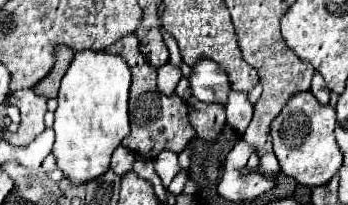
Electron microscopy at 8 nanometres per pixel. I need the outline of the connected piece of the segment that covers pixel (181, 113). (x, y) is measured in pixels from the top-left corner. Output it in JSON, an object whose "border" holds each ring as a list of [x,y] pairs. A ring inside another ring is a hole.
{"border":[[[126,35],[116,43],[112,43],[110,47],[106,47],[104,51],[112,55],[120,55],[132,71],[132,87],[130,87],[132,133],[122,141],[122,145],[136,155],[146,155],[142,159],[154,159],[160,151],[174,151],[174,153],[184,151],[186,145],[196,137],[196,131],[188,119],[188,105],[176,93],[168,97],[158,91],[156,73],[150,67],[150,63],[146,63],[146,59],[142,57],[138,49],[138,39],[134,35]]]}

